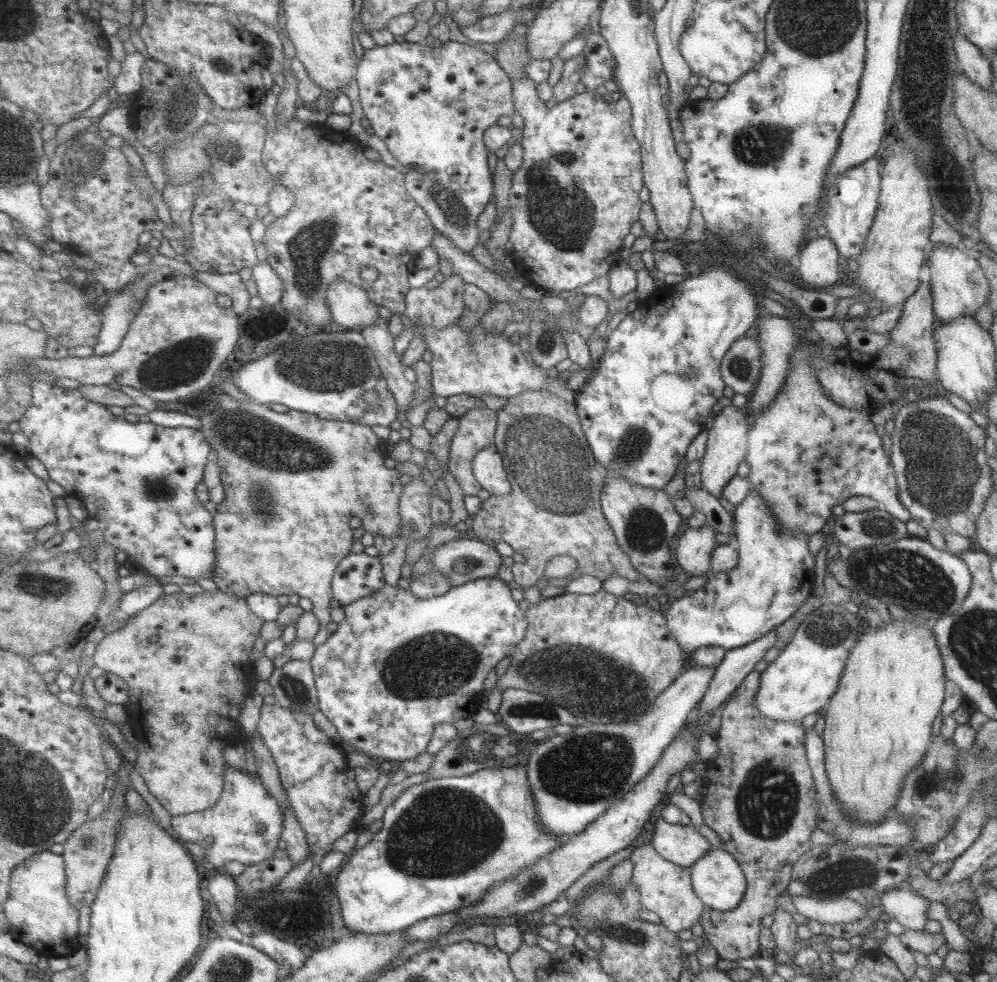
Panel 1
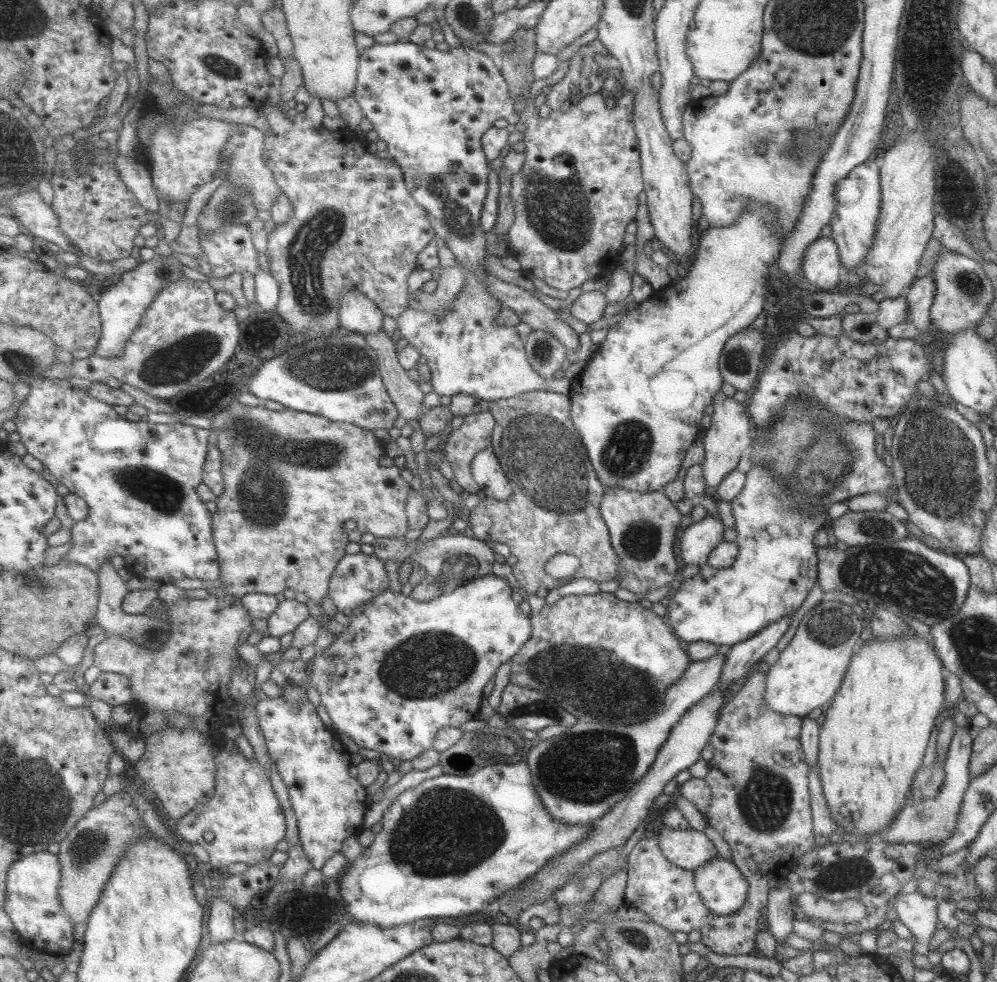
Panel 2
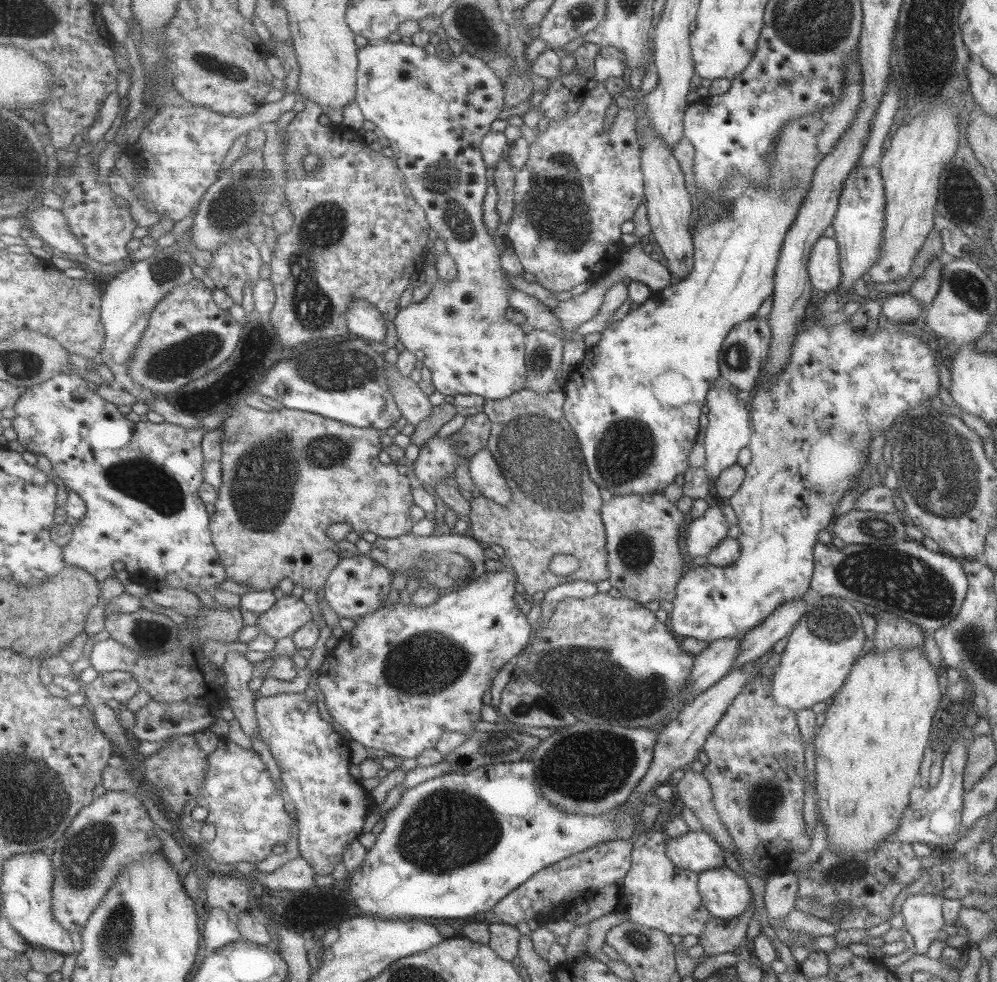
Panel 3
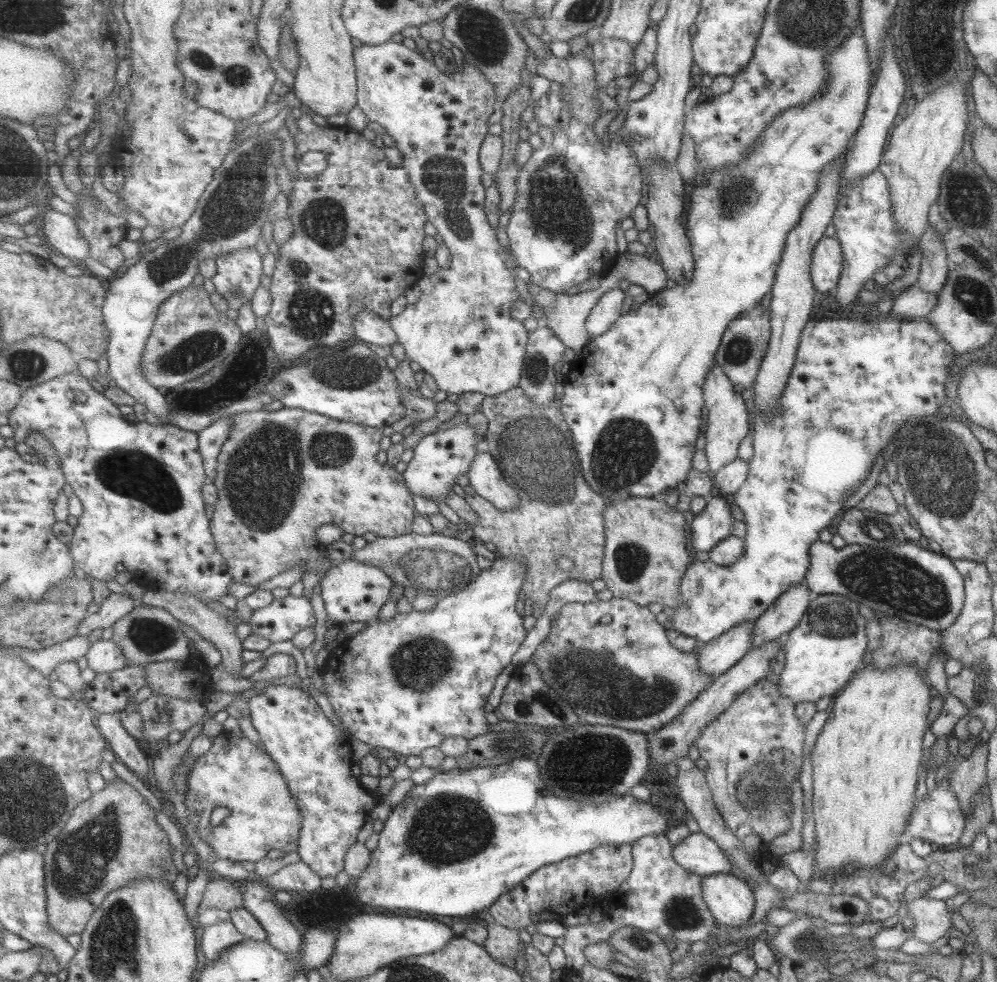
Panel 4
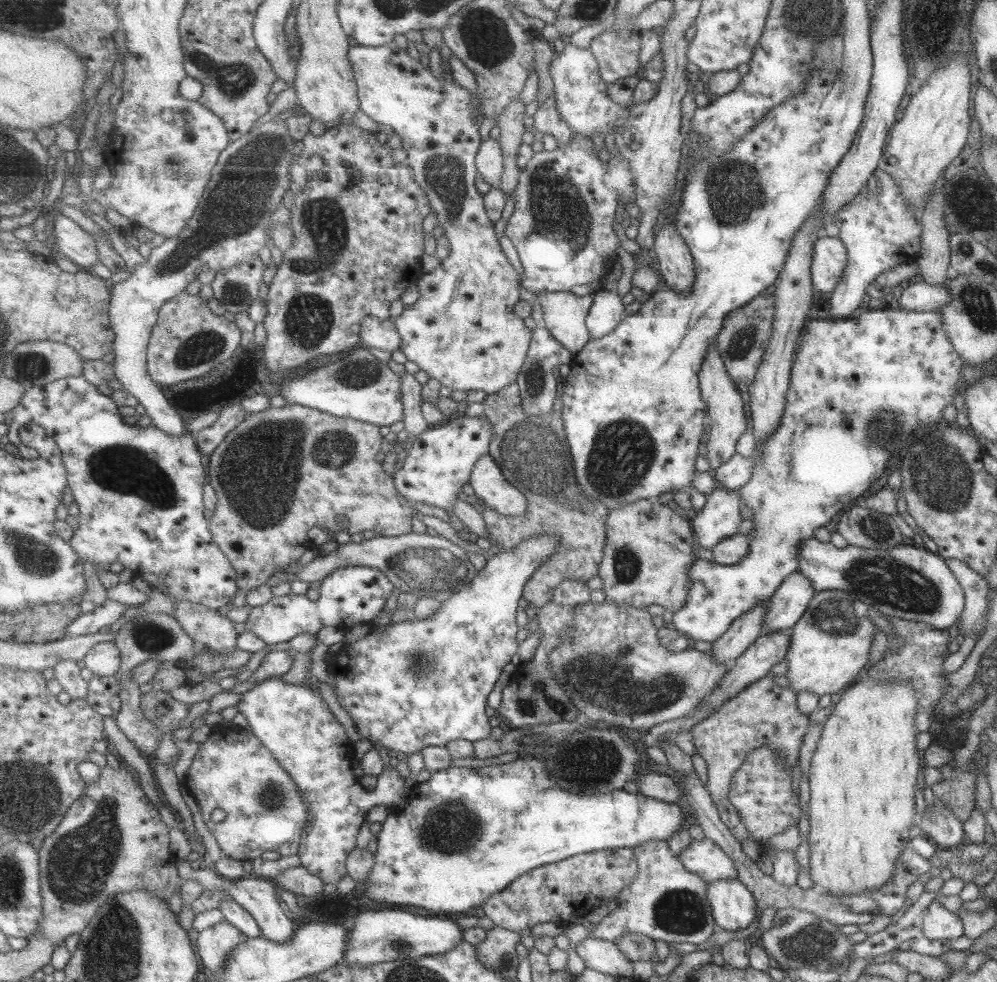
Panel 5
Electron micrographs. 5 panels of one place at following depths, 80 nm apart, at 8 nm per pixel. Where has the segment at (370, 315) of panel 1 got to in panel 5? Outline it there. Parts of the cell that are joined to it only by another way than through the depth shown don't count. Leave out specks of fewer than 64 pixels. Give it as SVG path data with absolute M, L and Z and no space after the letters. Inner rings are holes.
M369 317L361 326L363 344L389 353L402 350L403 337L391 319Z

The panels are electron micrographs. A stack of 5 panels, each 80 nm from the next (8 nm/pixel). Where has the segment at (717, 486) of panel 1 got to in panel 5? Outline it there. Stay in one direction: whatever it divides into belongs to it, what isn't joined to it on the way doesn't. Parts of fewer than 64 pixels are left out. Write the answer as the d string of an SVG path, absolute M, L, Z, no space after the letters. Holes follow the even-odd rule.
M713 341L708 346L703 358L700 360L698 387L706 406L707 416L710 418L709 438L706 443L706 459L710 469L717 469L736 453L735 443L745 432L748 424L745 419L745 410L743 410L743 400L741 399L740 391L737 389L733 379L726 373L726 368L718 353L716 341Z

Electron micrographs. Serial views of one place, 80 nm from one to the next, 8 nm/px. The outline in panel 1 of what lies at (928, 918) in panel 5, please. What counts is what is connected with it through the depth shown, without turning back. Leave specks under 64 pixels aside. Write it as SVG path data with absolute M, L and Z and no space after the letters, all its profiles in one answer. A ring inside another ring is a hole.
M891 889L881 895L880 903L883 912L896 920L905 929L923 932L927 924L928 900L913 890Z

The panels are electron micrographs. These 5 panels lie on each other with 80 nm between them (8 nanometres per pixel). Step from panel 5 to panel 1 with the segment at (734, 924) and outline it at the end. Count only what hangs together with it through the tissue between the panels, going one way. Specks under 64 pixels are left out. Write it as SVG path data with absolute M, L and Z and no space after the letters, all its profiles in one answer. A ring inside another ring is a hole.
M712 847L709 852L696 860L695 864L690 866L690 879L694 893L704 906L719 912L735 908L741 902L746 889L746 878L737 860L722 847L720 849Z

